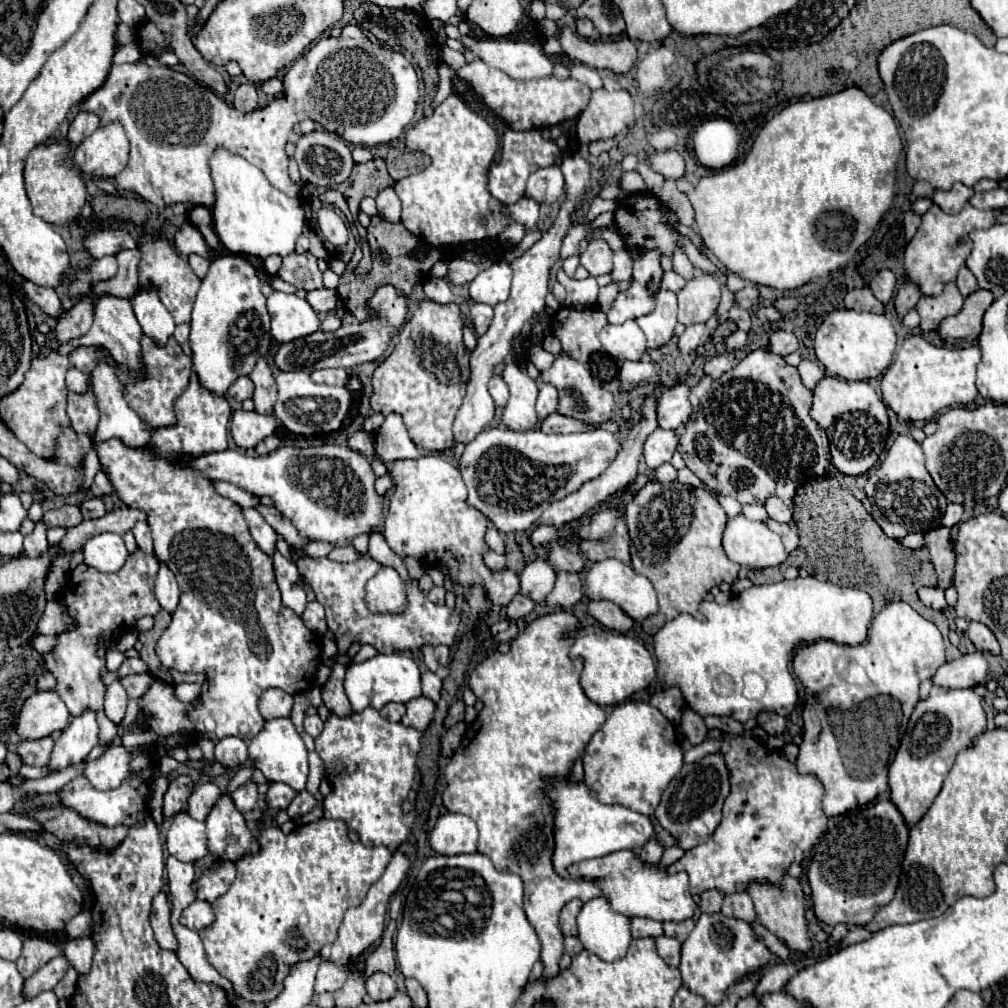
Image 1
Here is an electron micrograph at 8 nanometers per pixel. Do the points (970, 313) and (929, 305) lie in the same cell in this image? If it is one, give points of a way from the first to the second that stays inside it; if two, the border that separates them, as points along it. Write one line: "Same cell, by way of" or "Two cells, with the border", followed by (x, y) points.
Two cells, with the border (937, 330), (939, 324), (945, 318), (954, 316), (961, 310), (965, 297)

